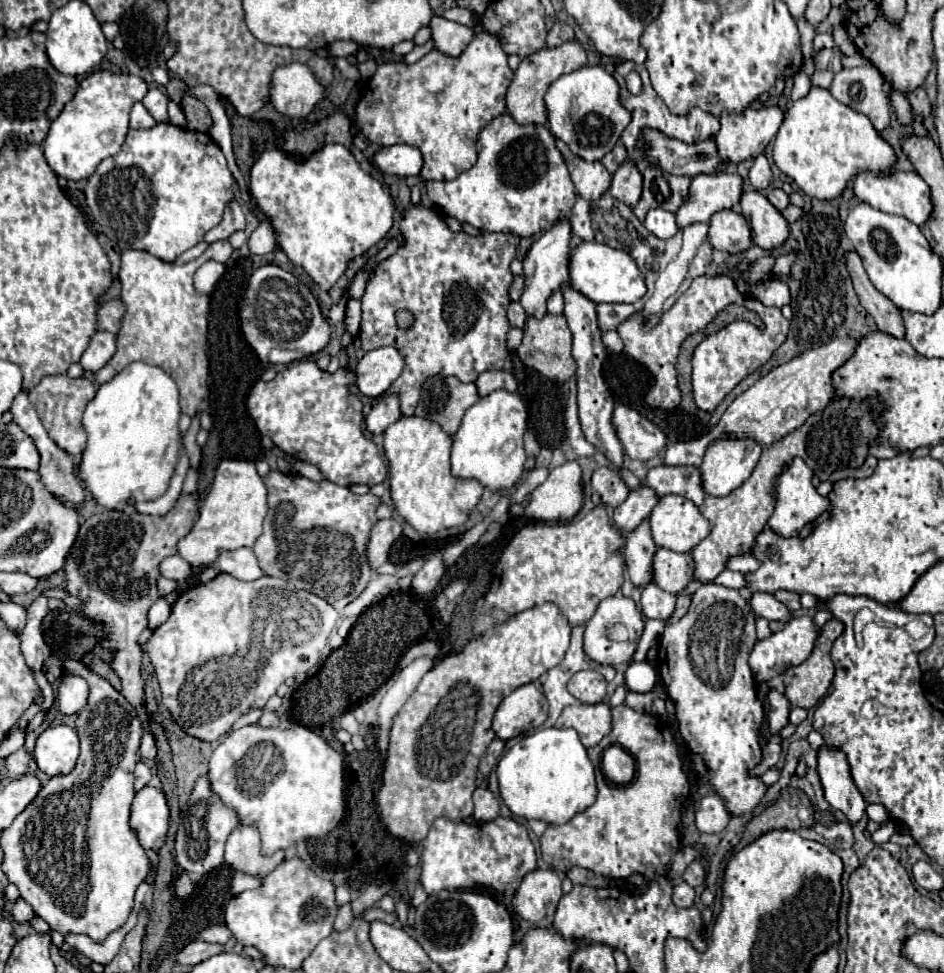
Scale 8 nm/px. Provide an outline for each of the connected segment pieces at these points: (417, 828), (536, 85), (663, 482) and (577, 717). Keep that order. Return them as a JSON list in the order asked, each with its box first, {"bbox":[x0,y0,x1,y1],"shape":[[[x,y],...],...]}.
[{"bbox":[376,603,572,843],"shape":[[[542,603],[484,631],[458,655],[444,657],[422,677],[418,689],[394,717],[388,759],[382,771],[382,787],[376,795],[382,821],[394,837],[420,843],[428,835],[428,829],[436,817],[462,821],[472,815],[472,793],[476,789],[474,781],[478,763],[488,749],[488,743],[496,737],[492,731],[496,707],[512,691],[526,683],[534,683],[542,673],[550,671],[564,659],[570,645],[570,631],[572,627],[568,619],[564,619],[560,607],[556,607],[556,603]]]},{"bbox":[506,41,588,125],"shape":[[[568,41],[568,43],[562,43],[560,47],[554,47],[554,49],[540,49],[528,57],[522,59],[520,67],[516,69],[514,73],[514,79],[512,79],[512,85],[506,93],[506,107],[508,107],[508,113],[520,123],[520,125],[528,125],[528,123],[534,123],[534,125],[546,125],[548,121],[548,111],[544,107],[544,95],[548,91],[548,87],[564,73],[572,73],[580,67],[584,67],[588,61],[586,57],[586,49],[582,47],[580,41]]]},{"bbox":[646,465,706,507],"shape":[[[660,465],[648,471],[646,477],[646,485],[652,487],[658,497],[664,495],[682,495],[688,497],[690,501],[694,501],[698,507],[704,503],[706,499],[706,491],[702,487],[702,475],[698,467],[668,467],[668,465]]]},{"bbox":[562,703,612,747],"shape":[[[610,703],[596,705],[576,705],[562,711],[564,727],[578,731],[584,747],[596,747],[608,731],[612,731],[612,707]]]}]

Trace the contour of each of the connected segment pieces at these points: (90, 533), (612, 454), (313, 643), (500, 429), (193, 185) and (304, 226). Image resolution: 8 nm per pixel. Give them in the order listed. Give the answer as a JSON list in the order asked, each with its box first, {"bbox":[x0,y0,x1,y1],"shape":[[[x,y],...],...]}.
[{"bbox":[64,493,198,721],"shape":[[[182,493],[176,505],[162,517],[126,515],[122,511],[96,513],[80,525],[80,533],[64,567],[64,589],[84,601],[82,611],[90,619],[102,621],[108,627],[110,637],[102,647],[116,649],[110,665],[122,679],[122,695],[138,709],[142,721],[148,721],[148,715],[140,679],[142,647],[138,637],[148,625],[148,609],[158,601],[160,563],[176,555],[176,543],[192,529],[194,515],[198,515],[198,493]]]},{"bbox":[562,283,624,467],"shape":[[[570,283],[562,287],[562,295],[564,295],[564,315],[574,335],[572,355],[578,363],[576,375],[578,375],[578,409],[580,409],[582,431],[596,449],[600,449],[616,467],[622,467],[624,449],[620,447],[620,439],[616,439],[616,431],[612,431],[612,411],[616,403],[602,379],[602,363],[606,359],[606,347],[602,343],[602,331],[596,323],[596,303],[592,303],[590,299],[584,299],[580,291],[572,291]]]},{"bbox":[146,573,338,741],"shape":[[[220,573],[216,575],[210,583],[206,583],[204,587],[192,587],[190,591],[182,593],[178,597],[178,601],[174,603],[172,607],[172,615],[170,619],[158,627],[152,637],[148,639],[146,643],[146,651],[150,655],[150,661],[156,669],[156,677],[160,679],[160,689],[162,689],[162,701],[164,705],[168,707],[168,711],[172,713],[174,721],[192,737],[198,737],[202,741],[216,741],[220,735],[228,733],[232,729],[232,725],[236,723],[238,717],[242,717],[244,713],[248,713],[250,709],[256,709],[256,707],[264,707],[266,701],[276,695],[278,687],[290,679],[290,677],[296,677],[300,673],[310,673],[312,669],[320,667],[322,663],[322,653],[324,653],[324,647],[326,647],[326,639],[330,635],[330,631],[334,629],[338,621],[338,611],[328,605],[324,599],[320,599],[318,595],[312,595],[308,591],[296,591],[290,583],[284,583],[284,579],[278,579],[278,577],[270,577],[270,575],[264,575],[256,581],[240,581],[228,573]]]},{"bbox":[452,389,528,489],"shape":[[[498,389],[482,397],[466,411],[462,425],[454,435],[452,473],[462,479],[478,479],[490,489],[514,487],[524,473],[526,455],[522,447],[522,435],[526,431],[526,421],[528,411],[518,393]]]},{"bbox":[84,123,236,261],"shape":[[[160,123],[160,125],[150,127],[150,129],[130,129],[128,135],[126,135],[126,141],[122,145],[122,149],[118,151],[118,155],[112,155],[110,159],[106,159],[106,161],[100,163],[100,167],[96,169],[96,173],[88,179],[88,185],[86,185],[84,193],[86,193],[86,203],[88,203],[90,211],[94,213],[94,219],[102,227],[104,235],[110,237],[110,239],[114,239],[122,251],[124,249],[142,249],[142,251],[148,251],[148,253],[152,253],[154,257],[158,257],[162,261],[174,261],[186,249],[198,245],[204,239],[204,235],[222,221],[224,207],[234,199],[234,185],[236,185],[236,179],[232,177],[232,173],[228,169],[224,153],[220,151],[220,147],[216,145],[216,141],[208,133],[190,131],[190,129],[184,129],[184,127],[170,125],[170,123]]]},{"bbox":[250,143,394,291],"shape":[[[340,143],[322,145],[306,161],[296,161],[292,155],[280,149],[264,151],[254,161],[250,173],[250,195],[264,217],[272,223],[276,231],[276,247],[284,251],[294,265],[300,265],[324,291],[330,291],[330,287],[344,275],[348,263],[354,257],[372,249],[386,237],[392,227],[394,205],[390,195],[370,173],[358,165],[354,155]]]}]

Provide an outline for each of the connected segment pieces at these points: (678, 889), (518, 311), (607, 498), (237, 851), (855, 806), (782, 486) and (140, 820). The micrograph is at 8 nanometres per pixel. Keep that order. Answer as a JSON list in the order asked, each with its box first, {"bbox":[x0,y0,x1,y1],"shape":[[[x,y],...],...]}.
[{"bbox":[672,879,696,907],"shape":[[[682,879],[676,883],[674,887],[674,897],[672,901],[678,905],[678,907],[694,907],[694,899],[696,899],[696,893],[694,893],[694,887],[688,887],[688,883],[684,883]]]},{"bbox":[508,303,526,329],"shape":[[[510,303],[510,307],[508,307],[508,321],[510,321],[512,327],[520,327],[520,329],[524,327],[526,313],[524,313],[520,303]]]},{"bbox":[592,467,628,507],"shape":[[[600,467],[592,475],[592,489],[600,493],[602,503],[610,507],[618,507],[628,497],[628,487],[624,487],[624,479],[614,467]]]},{"bbox":[226,825,284,875],"shape":[[[238,825],[226,843],[226,863],[236,871],[248,875],[268,875],[284,861],[284,851],[274,855],[262,855],[260,851],[260,831],[252,825]]]},{"bbox":[818,745,866,823],"shape":[[[828,745],[820,747],[818,775],[824,787],[826,801],[834,809],[842,811],[850,823],[856,823],[866,809],[866,801],[860,795],[858,787],[854,785],[844,751],[840,751],[838,747],[828,747]]]},{"bbox":[768,459,830,537],"shape":[[[794,459],[794,463],[790,467],[784,469],[784,473],[778,477],[776,483],[776,509],[768,521],[768,527],[772,531],[776,531],[776,535],[780,537],[798,537],[800,531],[804,529],[806,523],[810,523],[812,519],[816,519],[820,513],[828,511],[830,503],[826,497],[818,495],[814,485],[812,485],[812,469],[802,461],[802,459]]]},{"bbox":[130,787,170,851],"shape":[[[144,787],[136,793],[130,825],[138,833],[140,845],[144,849],[158,851],[164,845],[170,825],[170,809],[160,789]]]}]

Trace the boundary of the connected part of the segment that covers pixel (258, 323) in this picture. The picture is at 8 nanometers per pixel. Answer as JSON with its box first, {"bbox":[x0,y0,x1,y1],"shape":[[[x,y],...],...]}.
{"bbox":[240,265,330,365],"shape":[[[264,265],[252,273],[246,289],[246,299],[240,311],[242,331],[250,347],[264,365],[284,365],[296,359],[322,351],[330,341],[330,325],[320,313],[320,305],[310,289],[292,273]]]}

